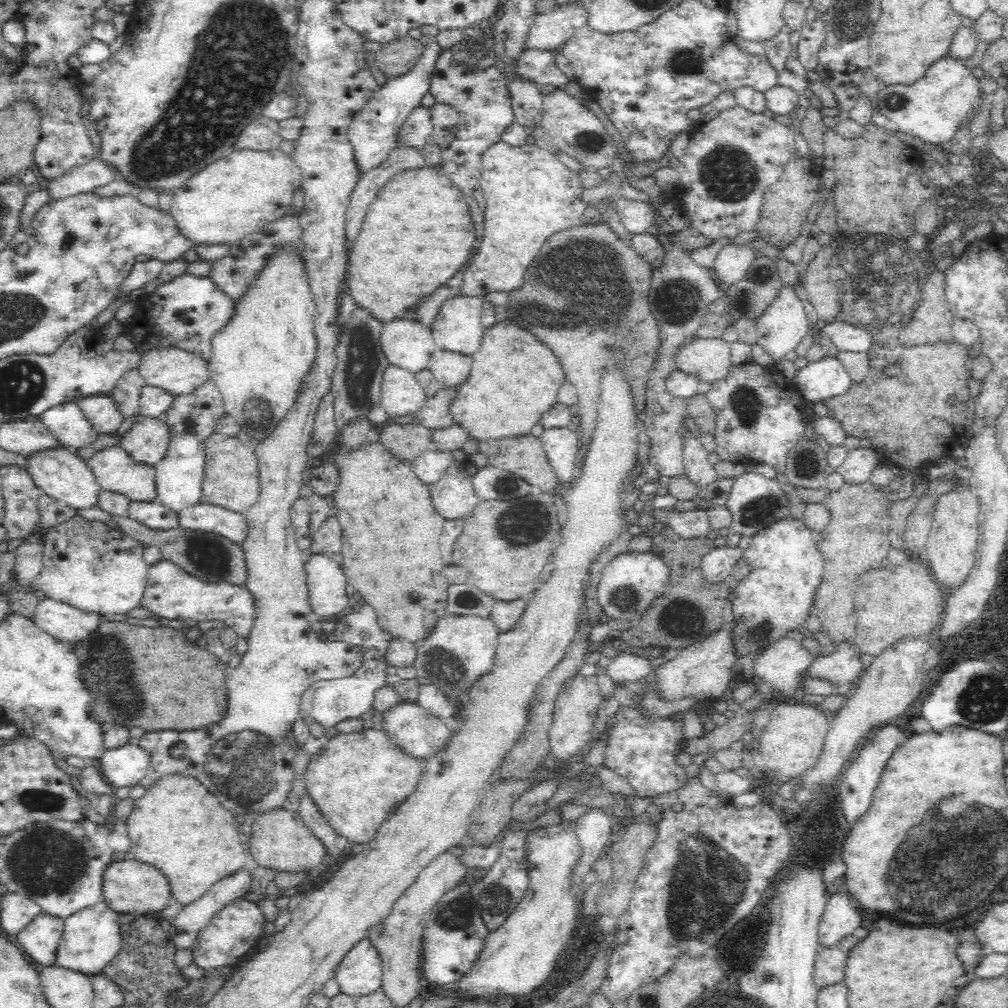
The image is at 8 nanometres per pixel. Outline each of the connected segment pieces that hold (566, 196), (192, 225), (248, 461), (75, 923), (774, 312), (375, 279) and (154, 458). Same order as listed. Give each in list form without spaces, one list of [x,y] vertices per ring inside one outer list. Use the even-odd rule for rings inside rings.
[[[496,142],[482,154],[483,172],[481,187],[486,198],[486,236],[482,240],[482,250],[476,255],[476,264],[464,274],[462,295],[482,296],[487,292],[508,292],[518,288],[523,281],[524,273],[534,256],[540,252],[540,246],[548,236],[558,231],[578,225],[587,207],[582,202],[583,186],[577,172],[569,170],[555,154],[537,146],[510,146],[506,142]]]
[[[279,148],[258,151],[258,150],[233,150],[227,157],[220,158],[217,162],[212,162],[206,168],[202,168],[200,172],[196,172],[192,178],[188,178],[186,182],[182,183],[180,188],[177,188],[172,193],[172,200],[170,205],[170,214],[176,219],[176,225],[185,238],[188,238],[191,242],[205,245],[231,245],[236,243],[238,240],[245,238],[247,235],[253,234],[254,232],[262,230],[268,223],[278,220],[280,217],[284,217],[292,210],[292,196],[296,190],[300,190],[300,183],[302,181],[302,172],[299,167],[294,163],[291,155],[282,152]]]
[[[216,432],[205,440],[204,451],[206,464],[200,501],[237,513],[245,513],[258,500],[261,491],[259,466],[253,447],[242,443],[237,437]]]
[[[103,900],[79,910],[64,919],[64,932],[58,943],[54,965],[94,976],[102,970],[120,950],[118,916]]]
[[[784,283],[779,286],[775,299],[767,306],[767,309],[755,321],[757,344],[761,345],[777,362],[783,361],[783,357],[795,350],[802,339],[808,334],[809,321],[800,296],[796,295],[796,288],[792,283]]]
[[[436,167],[408,168],[394,174],[380,188],[365,216],[362,228],[352,242],[349,256],[349,294],[356,305],[372,312],[381,321],[412,319],[418,300],[452,278],[466,260],[466,254],[470,254],[470,246],[474,244],[474,226],[468,212],[466,196]],[[436,238],[440,238],[440,252],[436,254],[436,258],[426,258],[426,252],[420,250],[428,250],[430,244],[436,242]]]
[[[142,417],[120,436],[118,444],[136,462],[155,465],[165,456],[169,445],[169,426],[160,418]]]

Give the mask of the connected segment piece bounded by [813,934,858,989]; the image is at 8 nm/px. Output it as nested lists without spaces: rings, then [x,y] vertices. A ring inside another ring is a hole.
[[[849,934],[832,946],[819,947],[813,972],[815,985],[819,989],[843,980],[846,956],[856,942],[858,938]]]

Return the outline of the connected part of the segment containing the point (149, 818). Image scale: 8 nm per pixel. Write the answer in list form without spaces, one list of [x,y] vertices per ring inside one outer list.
[[[165,774],[148,785],[145,794],[139,799],[134,799],[134,809],[126,824],[129,851],[136,860],[162,868],[162,872],[170,881],[173,899],[184,906],[200,898],[215,882],[236,874],[246,865],[248,853],[244,851],[243,843],[239,839],[241,834],[235,814],[223,807],[218,797],[194,775]]]

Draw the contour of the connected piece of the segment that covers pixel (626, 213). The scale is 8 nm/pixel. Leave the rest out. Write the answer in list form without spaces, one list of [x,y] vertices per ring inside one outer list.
[[[619,196],[616,199],[616,207],[624,228],[632,235],[645,234],[648,227],[654,223],[654,211],[646,202]]]

